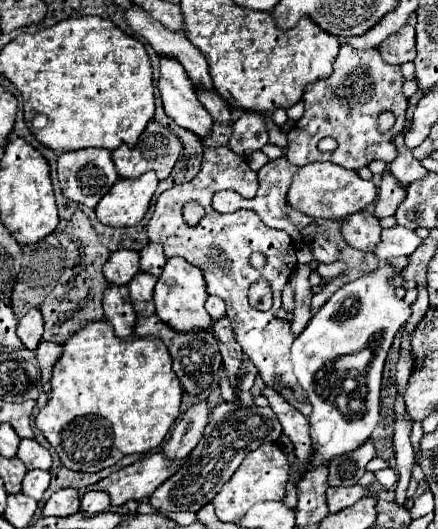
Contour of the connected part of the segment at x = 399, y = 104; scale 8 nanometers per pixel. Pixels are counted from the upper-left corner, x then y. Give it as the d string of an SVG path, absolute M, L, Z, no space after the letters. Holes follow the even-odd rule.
M341 45L333 73L327 79L319 79L305 87L305 113L287 133L287 139L291 143L291 149L287 147L287 159L297 167L315 161L327 161L327 153L321 153L317 149L317 143L323 137L333 137L337 139L339 147L335 153L331 153L331 163L353 171L367 167L375 159L391 163L397 155L393 137L399 135L405 127L407 99L401 93L401 85L401 69L387 65L381 55L377 55L377 49L353 51L349 45ZM381 111L393 111L397 117L397 123L389 133L377 131L377 115Z

